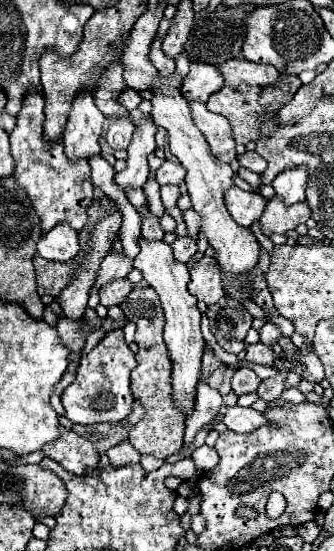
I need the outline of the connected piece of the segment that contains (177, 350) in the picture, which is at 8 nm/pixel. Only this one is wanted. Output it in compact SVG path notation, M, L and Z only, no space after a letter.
M140 239L138 241L140 253L134 259L134 267L140 269L142 277L148 281L148 285L158 293L166 325L164 325L164 341L170 351L172 361L172 401L176 409L180 409L186 417L194 411L196 401L196 385L200 379L200 359L204 353L204 337L200 333L200 311L196 307L194 295L188 293L188 267L174 261L172 247L166 241L150 241Z

